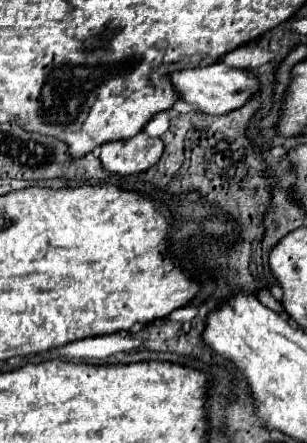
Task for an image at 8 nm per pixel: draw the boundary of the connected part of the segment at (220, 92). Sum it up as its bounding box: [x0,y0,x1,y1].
[168,62,258,114]

